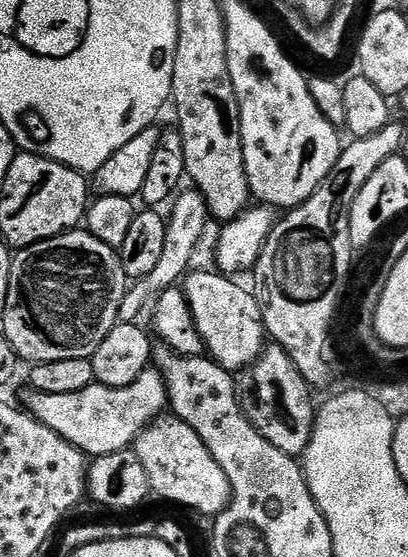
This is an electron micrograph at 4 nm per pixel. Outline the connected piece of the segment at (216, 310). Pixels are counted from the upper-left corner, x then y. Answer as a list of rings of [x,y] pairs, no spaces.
[[[217,270],[211,272],[191,271],[184,280],[184,291],[192,318],[198,328],[199,336],[205,344],[209,359],[218,363],[225,372],[237,374],[242,369],[253,364],[262,355],[268,344],[266,323],[262,317],[262,307],[258,305],[258,297],[249,287],[237,284],[237,279],[231,278]]]

